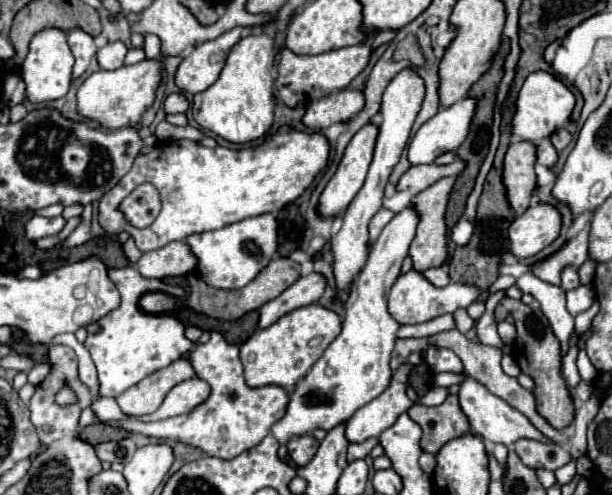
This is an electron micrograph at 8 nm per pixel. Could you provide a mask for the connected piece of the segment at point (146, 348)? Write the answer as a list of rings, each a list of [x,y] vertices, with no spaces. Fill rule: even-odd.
[[[132,265],[122,267],[122,269],[110,269],[108,277],[118,287],[118,291],[122,295],[122,303],[118,309],[114,309],[100,321],[90,323],[86,327],[88,337],[86,337],[84,345],[90,351],[92,361],[96,363],[96,369],[98,369],[100,395],[118,397],[132,385],[140,383],[144,377],[148,377],[154,371],[180,359],[184,353],[188,353],[194,347],[194,343],[190,339],[186,339],[184,323],[180,319],[176,319],[174,315],[150,315],[150,313],[142,311],[142,307],[138,307],[142,295],[146,295],[146,293],[160,291],[170,297],[182,297],[184,295],[182,287],[170,285],[162,279],[146,279]]]

